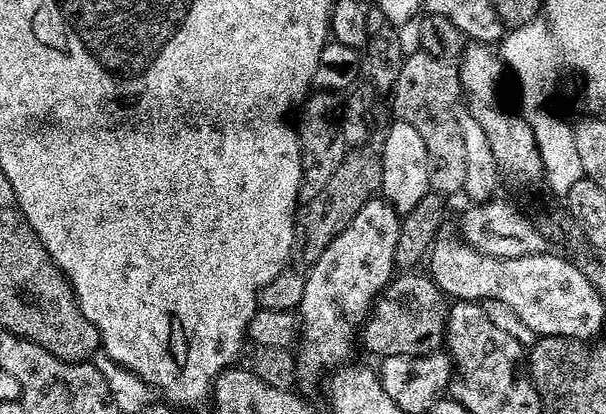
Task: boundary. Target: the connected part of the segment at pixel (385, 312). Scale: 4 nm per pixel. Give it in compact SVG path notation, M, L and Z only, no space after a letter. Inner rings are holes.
M412 272L406 273L405 276L393 275L386 287L377 296L368 319L362 325L364 348L368 352L373 352L376 358L385 356L425 356L431 352L441 351L448 330L449 301L446 299L443 290L432 281L431 275L423 275L415 276Z

